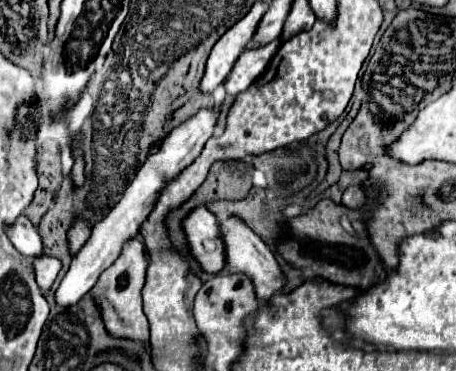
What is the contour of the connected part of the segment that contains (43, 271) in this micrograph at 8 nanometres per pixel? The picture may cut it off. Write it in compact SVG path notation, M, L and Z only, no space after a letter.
M40 256L40 258L34 258L32 260L34 264L34 270L36 270L36 282L40 286L42 292L48 292L62 268L62 264L56 260L56 258L50 258L50 256Z

